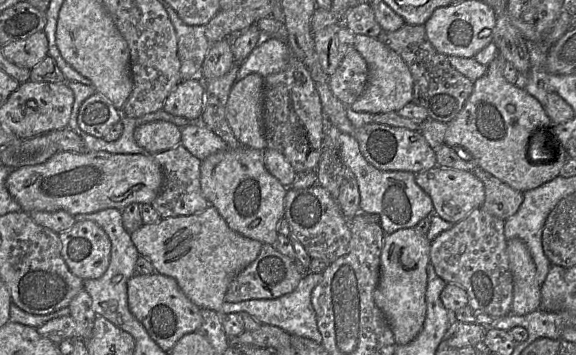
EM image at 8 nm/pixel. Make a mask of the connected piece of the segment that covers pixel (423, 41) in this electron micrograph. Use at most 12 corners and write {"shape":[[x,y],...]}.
{"shape":[[424,25],[376,38],[413,78],[412,102],[428,119],[454,120],[473,82],[433,47]]}

